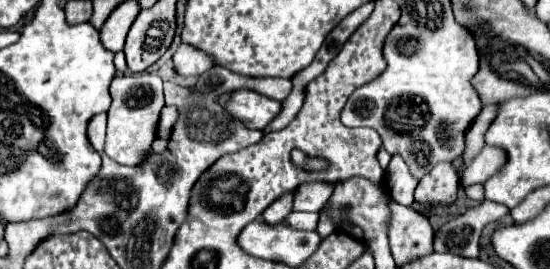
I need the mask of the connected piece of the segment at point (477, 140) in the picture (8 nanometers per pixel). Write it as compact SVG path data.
M490 103L476 117L476 121L472 123L472 127L466 133L466 157L464 159L472 159L484 147L484 133L490 127L490 123L494 121L496 111L498 111L498 103Z

